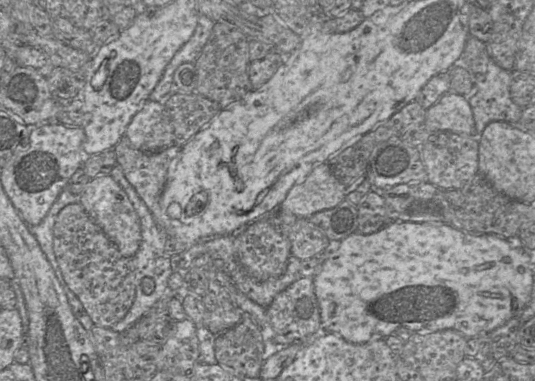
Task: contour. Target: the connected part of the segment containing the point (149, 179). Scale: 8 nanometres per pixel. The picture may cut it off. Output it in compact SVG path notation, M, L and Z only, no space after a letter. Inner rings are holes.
M125 137L113 148L117 164L150 210L157 225L167 172L180 149L181 147L173 145L158 152L144 152L132 147Z

